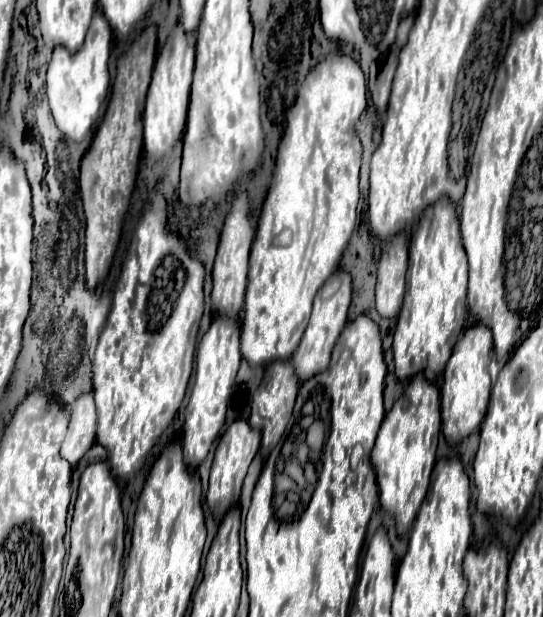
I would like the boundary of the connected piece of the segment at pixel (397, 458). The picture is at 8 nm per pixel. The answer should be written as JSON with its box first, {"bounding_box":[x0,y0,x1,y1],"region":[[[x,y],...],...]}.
{"bounding_box":[370,375,440,535],"region":[[[416,375],[416,379],[408,383],[404,395],[386,413],[376,437],[376,445],[370,453],[370,461],[378,477],[380,505],[382,509],[392,511],[400,535],[404,535],[410,529],[420,509],[420,503],[426,497],[430,471],[436,459],[438,433],[440,433],[440,391],[434,383],[428,383],[424,375]]]}

